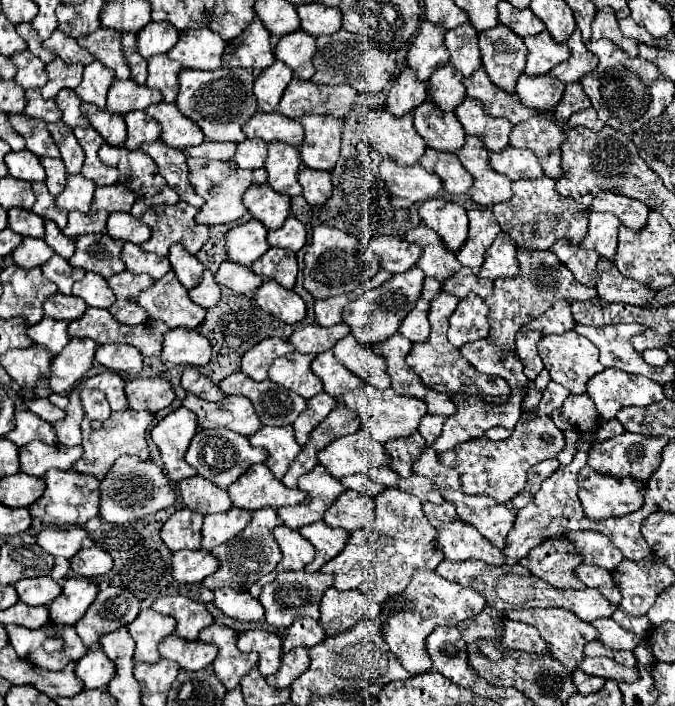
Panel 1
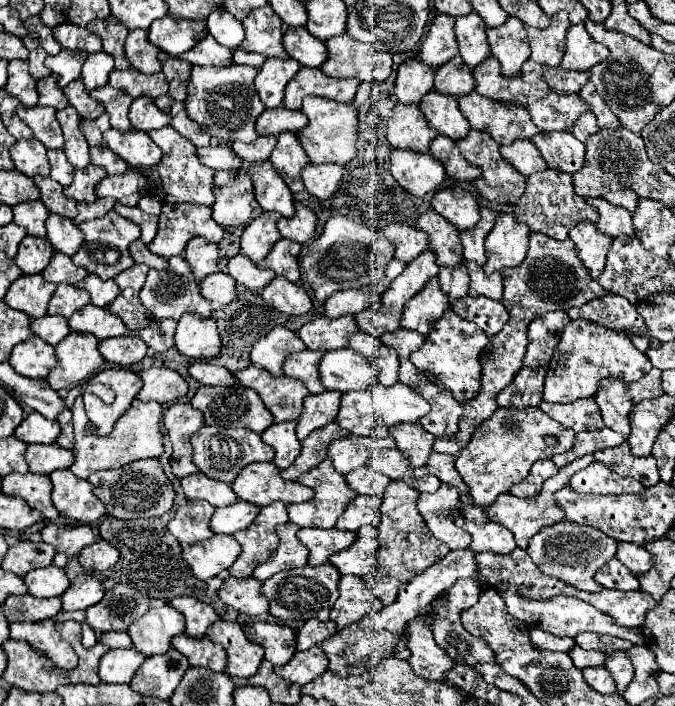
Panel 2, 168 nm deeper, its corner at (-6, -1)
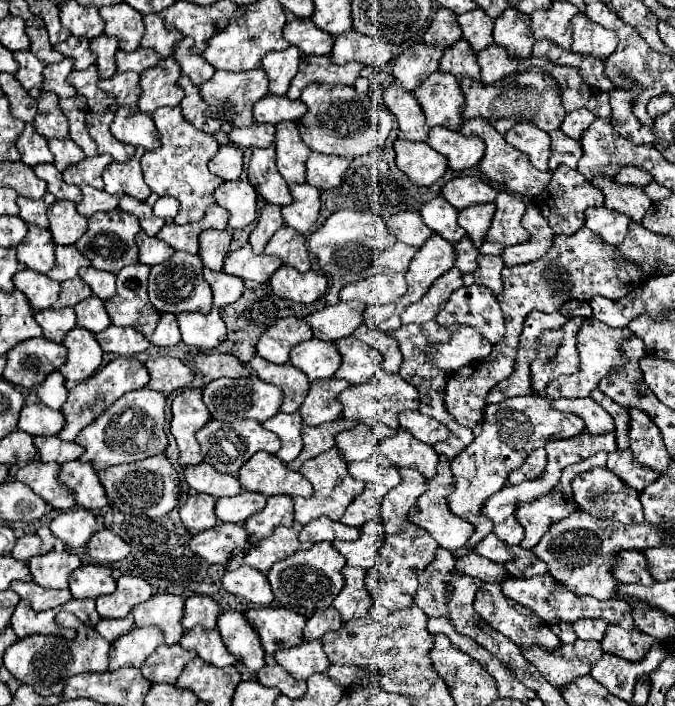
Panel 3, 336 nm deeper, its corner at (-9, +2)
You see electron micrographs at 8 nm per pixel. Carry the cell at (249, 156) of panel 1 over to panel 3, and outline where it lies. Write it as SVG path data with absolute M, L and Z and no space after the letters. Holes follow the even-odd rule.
M257 123L241 129L231 129L229 139L239 147L267 147L273 143L275 127L271 123Z

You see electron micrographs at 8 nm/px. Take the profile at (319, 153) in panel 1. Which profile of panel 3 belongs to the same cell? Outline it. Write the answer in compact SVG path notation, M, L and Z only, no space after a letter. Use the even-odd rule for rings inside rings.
M311 83L303 89L301 101L309 107L307 113L297 121L303 143L315 153L333 153L345 159L355 159L377 149L385 137L381 137L375 123L375 103L367 95L359 95L347 85L325 85Z

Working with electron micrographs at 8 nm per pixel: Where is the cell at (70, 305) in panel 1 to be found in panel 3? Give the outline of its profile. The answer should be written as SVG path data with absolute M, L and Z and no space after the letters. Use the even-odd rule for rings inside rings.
M79 277L77 279L71 279L71 281L63 281L61 283L61 293L59 293L59 299L53 307L73 307L77 305L79 301L91 297L91 289L87 283L83 283Z

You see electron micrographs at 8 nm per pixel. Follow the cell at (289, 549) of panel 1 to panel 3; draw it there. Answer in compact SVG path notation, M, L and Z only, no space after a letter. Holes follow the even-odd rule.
M297 521L291 527L275 527L273 535L267 539L261 539L257 547L249 549L245 553L245 563L259 569L261 573L267 573L267 569L279 561L281 557L289 557L295 551L305 551L311 547L311 543L299 541L299 525Z

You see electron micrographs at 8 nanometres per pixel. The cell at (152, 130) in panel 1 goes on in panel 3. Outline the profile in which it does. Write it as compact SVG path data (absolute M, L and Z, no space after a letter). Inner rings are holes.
M169 55L159 61L153 69L141 73L141 99L139 109L143 113L153 113L159 107L175 107L185 97L183 89L177 85L181 75L179 63Z

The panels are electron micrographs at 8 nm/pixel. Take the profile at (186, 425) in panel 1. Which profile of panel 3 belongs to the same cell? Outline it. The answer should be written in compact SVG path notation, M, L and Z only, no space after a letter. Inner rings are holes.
M183 389L173 399L171 433L179 445L179 463L195 465L203 461L195 433L211 419L209 409L201 401L201 389Z

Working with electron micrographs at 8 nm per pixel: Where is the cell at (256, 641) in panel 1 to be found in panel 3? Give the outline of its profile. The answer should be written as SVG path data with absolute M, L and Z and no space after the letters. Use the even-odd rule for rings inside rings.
M255 607L245 613L247 621L261 637L267 655L295 647L303 641L305 617L285 607Z

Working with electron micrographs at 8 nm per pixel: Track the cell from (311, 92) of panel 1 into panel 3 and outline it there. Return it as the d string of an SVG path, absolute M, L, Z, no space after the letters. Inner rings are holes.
M303 55L301 65L297 75L293 77L287 97L289 99L299 99L303 87L307 83L343 83L343 85L353 85L361 73L363 65L353 61L347 65L335 65L329 55Z

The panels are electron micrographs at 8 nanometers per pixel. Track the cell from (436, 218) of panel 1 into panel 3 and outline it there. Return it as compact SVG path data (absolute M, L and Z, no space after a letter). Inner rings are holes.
M461 175L455 179L449 179L443 185L443 197L457 209L465 209L471 203L489 203L495 201L497 189L483 181L481 177L471 177L471 175Z

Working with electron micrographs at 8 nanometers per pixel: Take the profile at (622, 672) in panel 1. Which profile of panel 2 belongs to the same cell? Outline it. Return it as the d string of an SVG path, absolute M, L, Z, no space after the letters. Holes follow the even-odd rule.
M574 646L574 648L572 648L570 658L572 658L572 662L574 662L576 668L604 666L604 664L606 664L606 656L604 656L604 652L588 652L588 650L582 650L580 646Z

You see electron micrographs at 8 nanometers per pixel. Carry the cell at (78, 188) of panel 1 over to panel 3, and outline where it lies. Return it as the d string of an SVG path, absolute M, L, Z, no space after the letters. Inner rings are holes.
M95 155L95 157L85 157L83 161L75 163L75 165L69 165L65 171L63 171L63 179L67 183L75 183L75 185L81 185L81 183L89 183L93 185L95 189L103 189L103 179L101 179L101 173L107 169L107 165L113 161L111 155Z

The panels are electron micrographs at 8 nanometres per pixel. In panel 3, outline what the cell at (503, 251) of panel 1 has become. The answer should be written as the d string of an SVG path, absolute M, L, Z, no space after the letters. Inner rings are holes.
M501 191L495 199L495 205L497 205L497 211L493 215L489 233L483 245L479 247L481 255L499 255L501 249L517 243L525 243L531 239L527 229L523 229L521 225L521 217L527 211L527 203L519 195Z

